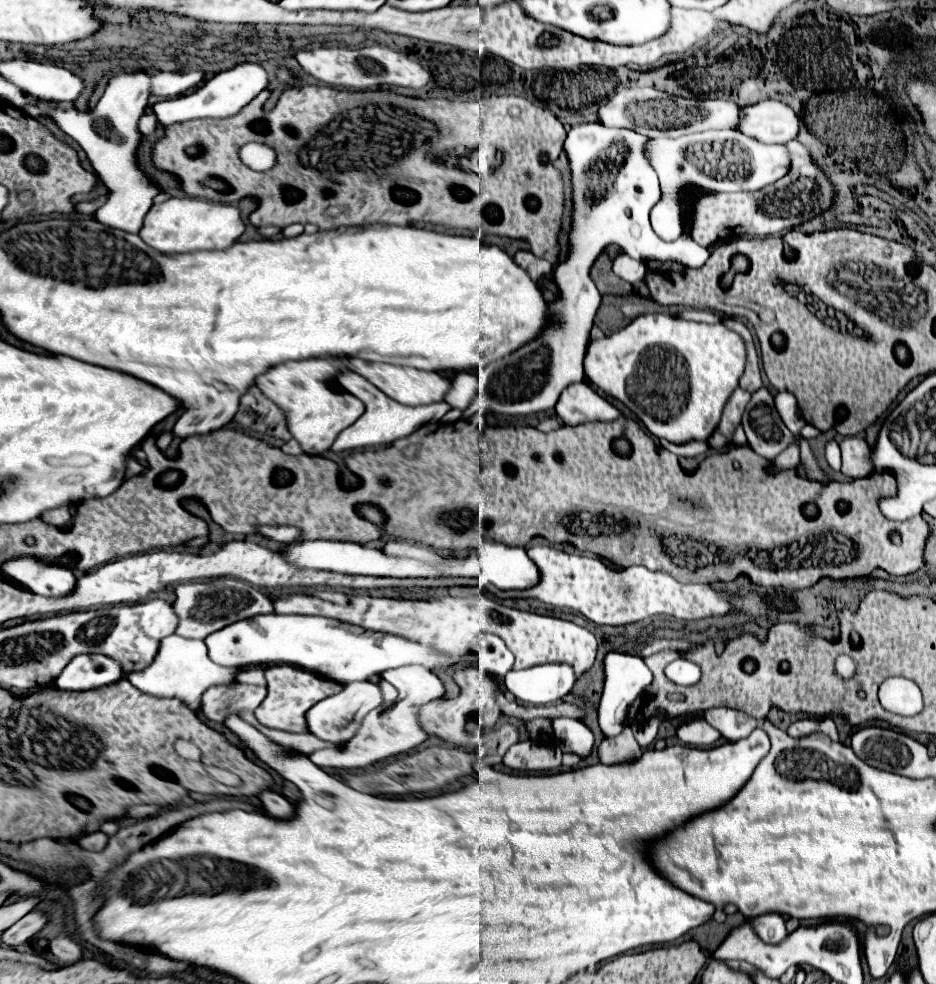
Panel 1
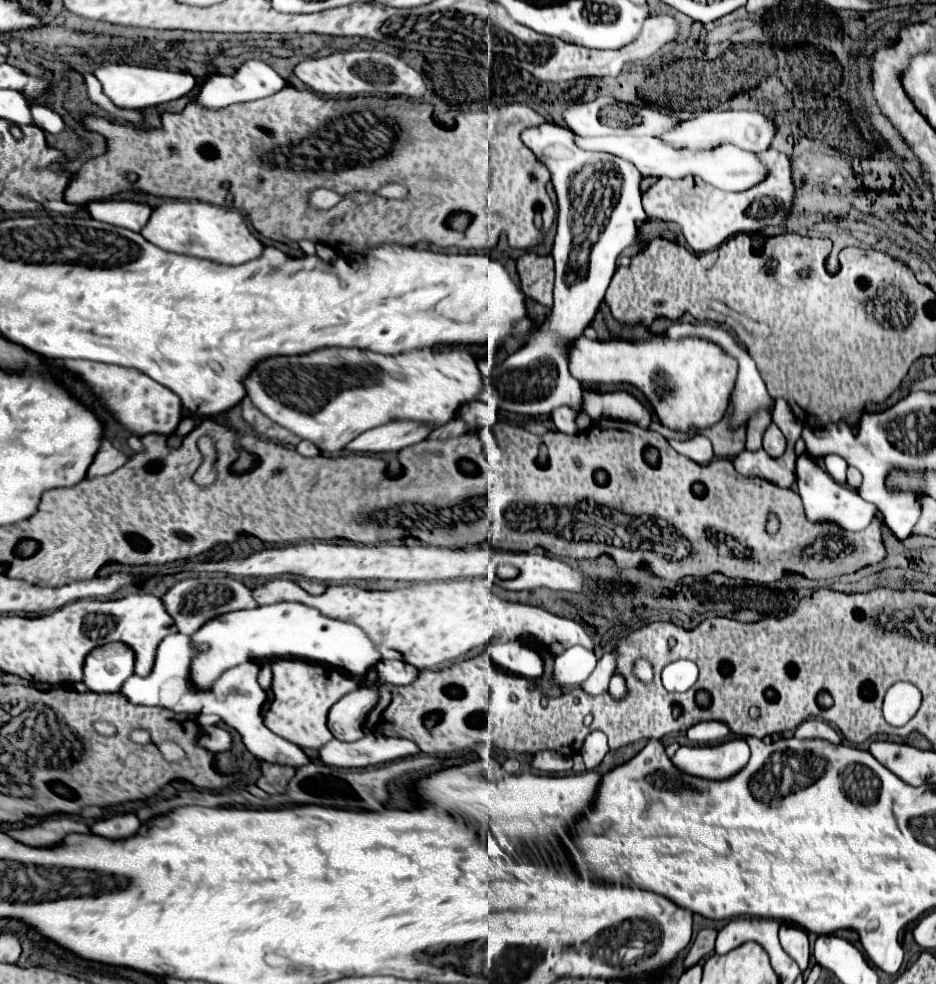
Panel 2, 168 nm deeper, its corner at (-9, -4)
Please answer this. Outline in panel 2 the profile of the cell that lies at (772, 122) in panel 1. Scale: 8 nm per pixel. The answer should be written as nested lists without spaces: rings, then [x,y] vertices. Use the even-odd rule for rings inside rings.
[[[708,110],[696,118],[690,118],[690,120],[684,120],[682,124],[678,124],[676,128],[660,134],[658,138],[664,142],[664,144],[670,144],[672,148],[676,150],[708,150],[708,148],[714,148],[718,144],[734,144],[742,150],[748,150],[748,152],[764,152],[768,150],[770,142],[772,142],[772,136],[774,136],[774,122],[770,116],[762,116],[760,112],[734,112],[734,110],[728,110],[728,112],[718,112],[718,110]]]

